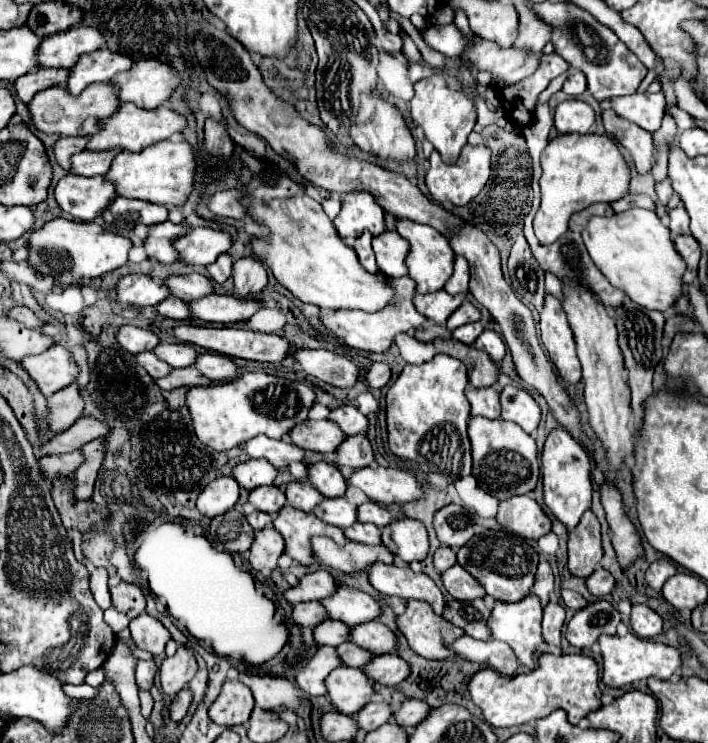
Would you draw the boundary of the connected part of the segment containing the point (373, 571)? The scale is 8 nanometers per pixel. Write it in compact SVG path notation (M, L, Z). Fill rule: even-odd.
M374 564L368 568L370 584L384 596L398 596L404 600L424 600L436 614L444 610L444 594L426 574L416 574L410 568L398 568L394 564Z

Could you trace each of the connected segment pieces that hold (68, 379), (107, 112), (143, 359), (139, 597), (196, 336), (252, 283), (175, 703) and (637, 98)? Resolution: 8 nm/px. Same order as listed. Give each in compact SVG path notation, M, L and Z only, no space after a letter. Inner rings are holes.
M56 344L38 356L28 356L22 364L38 382L44 396L52 396L54 392L70 386L80 372L72 354L62 344Z
M110 82L90 84L78 96L68 94L68 90L64 90L62 86L52 86L48 90L38 92L32 98L32 102L28 104L36 130L46 132L46 134L70 136L70 138L60 138L54 146L54 154L56 154L58 164L68 172L70 172L70 156L76 152L82 152L86 148L88 136L92 136L92 134L96 134L96 130L100 130L100 120L106 116L112 116L118 110L118 106L120 106L118 90L116 90L116 84L110 84Z
M140 352L136 358L138 358L138 364L144 366L152 378L162 378L172 372L172 366L168 366L164 360L160 360L154 352Z
M120 582L118 586L112 586L110 592L112 592L112 606L120 612L126 612L130 620L144 612L146 598L136 584Z
M180 324L174 328L174 336L186 344L196 344L206 350L214 350L232 358L246 358L256 362L282 362L290 354L290 342L278 334L264 334L244 328L214 328L214 326L194 326L194 324Z
M244 256L234 262L234 290L240 298L252 298L268 284L268 274L258 258Z
M182 688L182 690L178 692L178 696L176 696L176 698L172 700L172 704L170 704L170 718L172 718L174 722L180 722L180 720L186 716L186 712L188 712L190 702L192 702L192 692L190 692L188 688Z
M630 94L630 96L620 96L612 98L610 106L626 120L638 124L640 128L648 132L656 132L660 128L662 116L664 116L664 94Z

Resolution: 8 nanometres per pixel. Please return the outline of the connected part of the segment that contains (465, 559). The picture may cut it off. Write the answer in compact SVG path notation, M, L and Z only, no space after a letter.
M488 530L474 536L468 546L462 546L458 550L458 564L486 588L486 594L494 596L500 602L520 602L530 594L530 588L534 586L538 552L524 538L512 532Z

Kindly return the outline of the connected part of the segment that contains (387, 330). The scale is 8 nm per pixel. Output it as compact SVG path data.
M404 276L404 278L398 278L398 280L390 280L390 284L394 286L396 294L384 310L374 312L374 314L360 312L360 310L338 310L338 312L334 312L334 316L322 314L324 328L330 330L342 342L346 342L350 348L378 352L378 354L386 352L394 344L394 338L398 334L408 332L408 330L416 330L426 322L426 318L414 308L414 302L412 302L412 298L416 294L416 282L412 282L410 276Z

